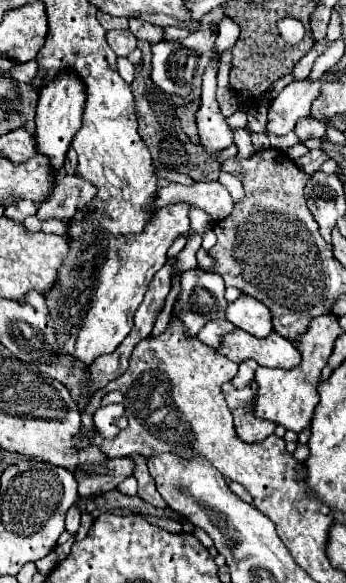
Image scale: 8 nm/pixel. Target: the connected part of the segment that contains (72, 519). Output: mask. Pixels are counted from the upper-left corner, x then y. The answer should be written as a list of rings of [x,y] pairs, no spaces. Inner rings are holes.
[[[72,505],[72,509],[66,513],[66,531],[70,531],[72,535],[78,531],[78,527],[80,527],[80,511],[78,511],[78,507],[76,505]]]

